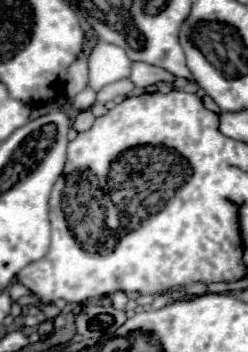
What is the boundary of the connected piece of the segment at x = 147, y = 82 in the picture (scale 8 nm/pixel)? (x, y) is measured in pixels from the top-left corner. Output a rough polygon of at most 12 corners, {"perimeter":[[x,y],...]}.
{"perimeter":[[133,62],[135,86],[175,82],[177,78],[157,66]]}

